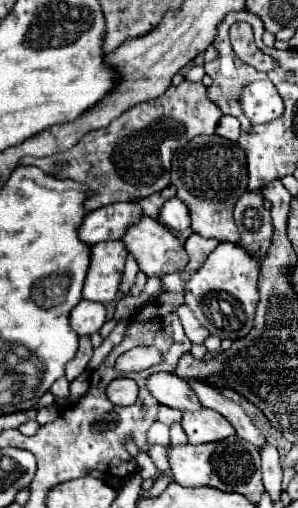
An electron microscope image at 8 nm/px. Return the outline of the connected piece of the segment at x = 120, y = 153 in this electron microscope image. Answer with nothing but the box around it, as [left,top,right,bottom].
[22,81,222,211]

